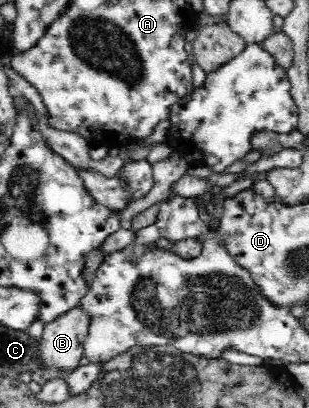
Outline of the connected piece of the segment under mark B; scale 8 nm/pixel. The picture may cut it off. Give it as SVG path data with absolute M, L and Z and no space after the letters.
M75 305L48 322L42 332L37 355L44 359L44 369L73 372L84 354L84 340L89 336L91 315Z

